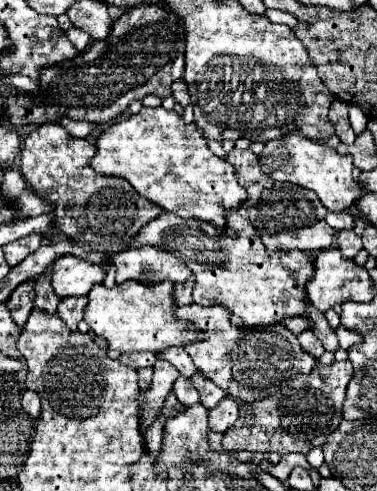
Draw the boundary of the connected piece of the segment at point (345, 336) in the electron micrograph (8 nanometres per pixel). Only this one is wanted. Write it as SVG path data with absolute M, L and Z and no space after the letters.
M339 326L339 328L337 328L337 336L339 336L339 344L341 344L341 348L343 348L343 350L349 350L351 346L355 346L355 344L359 344L359 342L361 342L361 334L351 332L351 330L343 328L343 326Z

